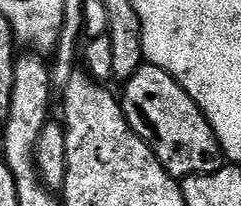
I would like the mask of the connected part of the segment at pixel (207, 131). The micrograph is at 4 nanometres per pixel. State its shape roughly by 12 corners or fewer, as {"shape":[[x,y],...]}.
{"shape":[[161,67],[122,82],[123,114],[171,177],[224,168],[201,107]]}

